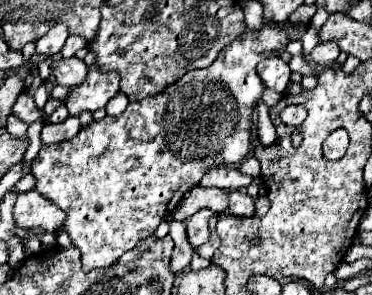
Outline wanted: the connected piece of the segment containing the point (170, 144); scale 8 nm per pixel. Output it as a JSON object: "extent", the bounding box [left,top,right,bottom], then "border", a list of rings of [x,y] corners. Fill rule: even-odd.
{"extent":[31,23,289,271],"border":[[[263,23],[257,31],[247,29],[233,43],[229,43],[207,69],[189,71],[185,77],[181,77],[181,81],[169,85],[169,89],[163,93],[129,103],[119,117],[107,115],[101,121],[81,127],[79,135],[73,139],[41,147],[31,167],[36,179],[34,189],[47,199],[57,199],[57,205],[61,205],[61,209],[67,213],[65,223],[57,231],[69,233],[73,245],[81,249],[85,271],[113,265],[141,239],[151,237],[157,225],[175,211],[181,197],[199,185],[201,177],[209,169],[235,165],[247,157],[251,147],[251,113],[265,89],[255,67],[261,59],[269,57],[267,53],[281,53],[287,43],[289,35],[281,25]],[[67,175],[71,175],[71,205],[67,193]]]}

